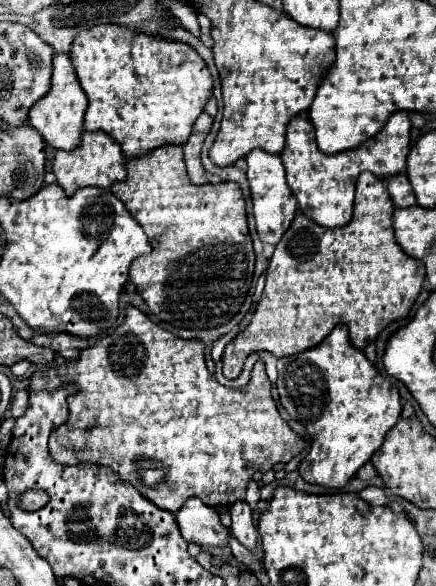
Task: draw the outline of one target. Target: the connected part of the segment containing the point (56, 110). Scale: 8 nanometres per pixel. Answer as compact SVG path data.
M64 52L54 54L52 58L52 80L50 80L50 90L46 96L42 96L38 100L38 104L34 104L28 112L28 124L32 124L42 136L44 140L54 146L54 148L62 148L62 150L70 150L78 146L80 140L80 132L82 132L82 122L84 122L84 112L86 112L88 100L84 90L78 84L74 66L70 62L70 56Z

